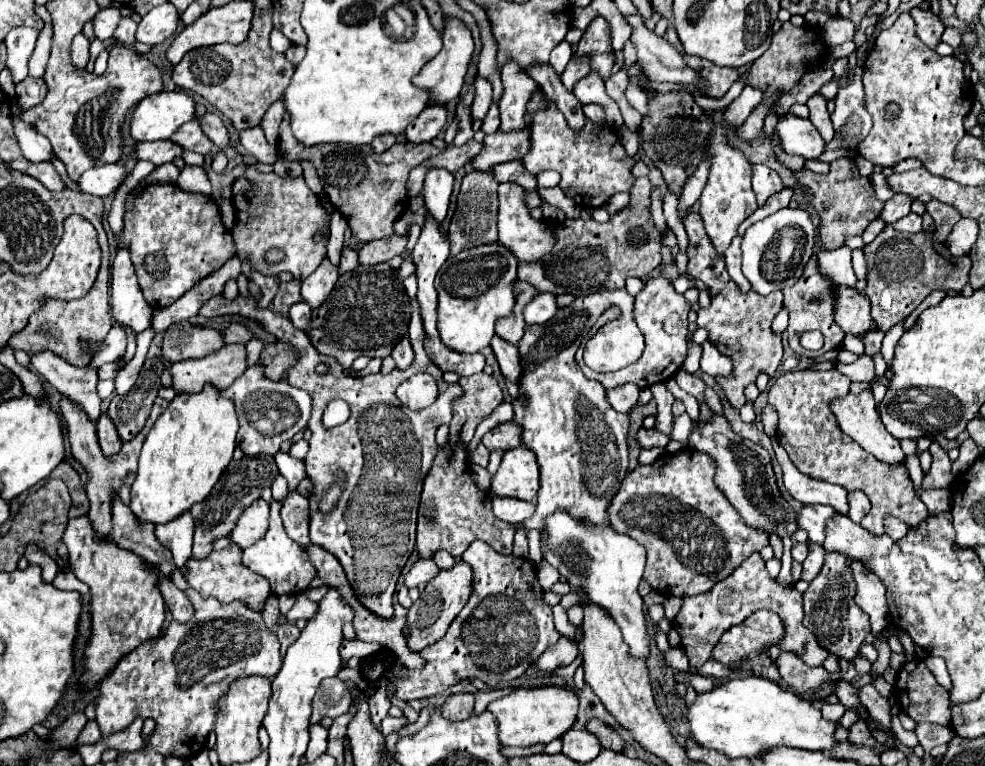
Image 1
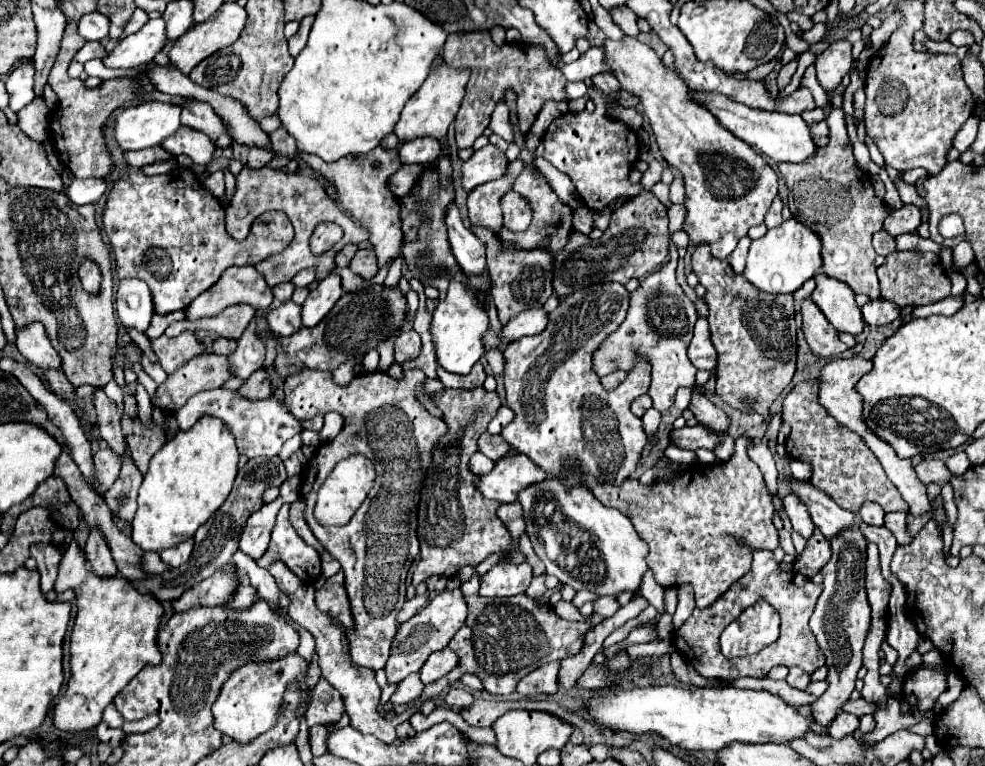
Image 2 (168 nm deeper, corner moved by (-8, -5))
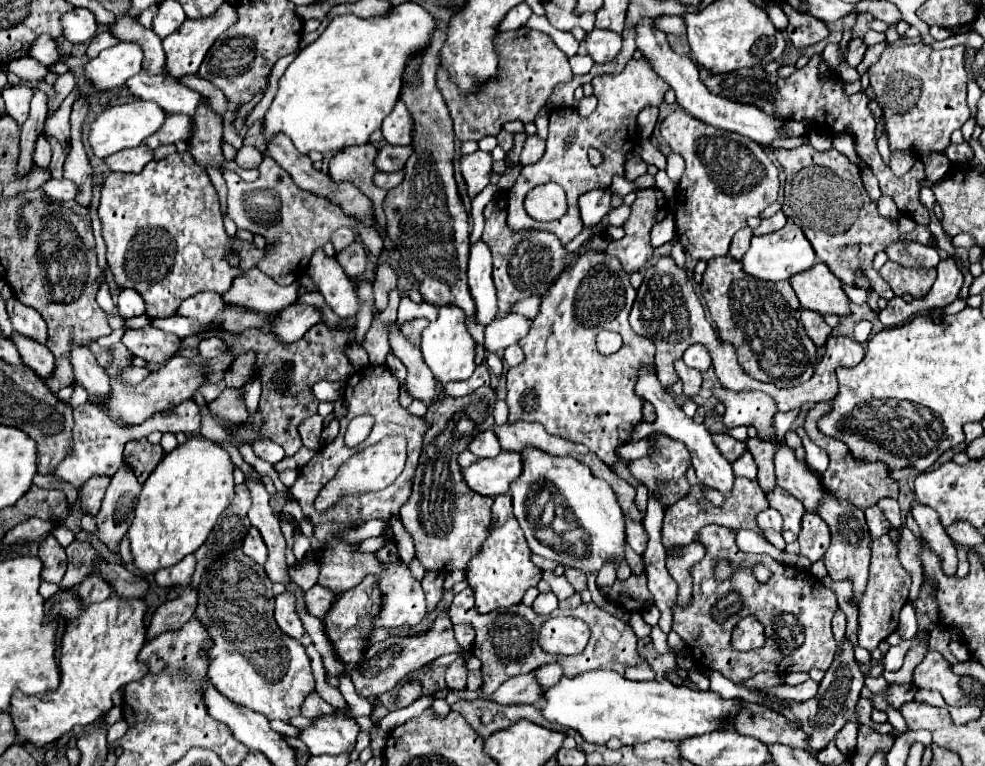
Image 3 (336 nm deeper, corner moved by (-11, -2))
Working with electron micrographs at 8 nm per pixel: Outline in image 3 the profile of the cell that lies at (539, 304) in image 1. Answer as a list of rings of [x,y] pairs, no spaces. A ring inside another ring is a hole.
[[[505,314],[499,316],[491,326],[485,328],[485,350],[487,352],[497,352],[505,350],[511,344],[517,344],[517,338],[523,338],[527,334],[529,318],[519,316],[519,314]]]

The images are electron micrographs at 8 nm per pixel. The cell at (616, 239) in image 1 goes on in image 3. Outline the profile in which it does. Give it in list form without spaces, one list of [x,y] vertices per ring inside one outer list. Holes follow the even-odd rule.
[[[657,188],[637,190],[637,200],[631,206],[631,218],[625,222],[625,236],[607,246],[607,254],[617,256],[623,262],[623,268],[631,274],[643,268],[651,258],[653,246],[649,244],[649,232],[655,222],[661,222],[667,216],[667,202],[663,192]]]

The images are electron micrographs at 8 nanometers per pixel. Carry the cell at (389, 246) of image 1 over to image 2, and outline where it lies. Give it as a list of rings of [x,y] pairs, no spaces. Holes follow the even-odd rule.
[[[364,247],[356,253],[356,257],[350,261],[350,269],[360,275],[362,279],[372,279],[378,273],[378,257],[372,247]]]

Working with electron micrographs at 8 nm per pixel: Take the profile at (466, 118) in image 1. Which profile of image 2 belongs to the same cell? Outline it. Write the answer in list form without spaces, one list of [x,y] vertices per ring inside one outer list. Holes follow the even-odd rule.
[[[464,31],[462,35],[454,33],[448,35],[444,53],[444,61],[452,67],[468,67],[470,81],[466,85],[466,95],[462,99],[460,111],[456,115],[456,143],[460,149],[472,147],[472,143],[482,135],[482,131],[488,127],[488,117],[492,113],[492,107],[496,101],[504,99],[504,89],[514,89],[518,93],[518,119],[520,119],[520,131],[528,135],[538,111],[542,109],[544,101],[548,99],[566,99],[564,85],[566,77],[562,71],[552,69],[544,57],[544,51],[540,47],[528,47],[528,45],[510,45],[498,47],[488,31]]]

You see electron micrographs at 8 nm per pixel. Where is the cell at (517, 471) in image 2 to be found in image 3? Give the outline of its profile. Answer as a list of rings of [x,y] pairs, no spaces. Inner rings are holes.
[[[501,452],[495,458],[481,458],[461,468],[463,480],[471,490],[483,496],[499,496],[509,492],[509,484],[519,478],[523,462],[517,452]]]

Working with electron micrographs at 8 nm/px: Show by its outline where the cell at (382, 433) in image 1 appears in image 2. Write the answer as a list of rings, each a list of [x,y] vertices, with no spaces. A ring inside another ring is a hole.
[[[302,369],[300,373],[294,373],[284,381],[284,399],[302,421],[308,421],[316,415],[326,415],[328,411],[338,411],[346,419],[342,433],[334,441],[328,441],[326,445],[322,443],[316,449],[314,459],[306,467],[302,497],[308,501],[308,509],[304,511],[304,517],[316,539],[340,563],[344,563],[346,533],[354,551],[354,565],[360,565],[360,569],[364,569],[364,587],[346,585],[352,615],[356,621],[356,631],[348,629],[346,637],[350,641],[352,661],[372,671],[384,669],[390,657],[390,647],[398,631],[396,615],[406,601],[406,573],[414,557],[420,553],[416,535],[420,489],[432,463],[432,447],[448,431],[446,423],[430,415],[426,403],[422,403],[430,399],[424,393],[424,379],[426,375],[422,373],[422,369],[408,369],[404,371],[402,379],[394,379],[388,373],[376,371],[372,375],[358,375],[348,385],[338,385],[334,383],[330,371]],[[354,453],[360,453],[374,461],[376,481],[370,493],[378,495],[366,497],[366,501],[358,507],[346,527],[328,527],[328,533],[324,533],[324,527],[320,527],[314,517],[318,489],[334,469],[334,465]]]

